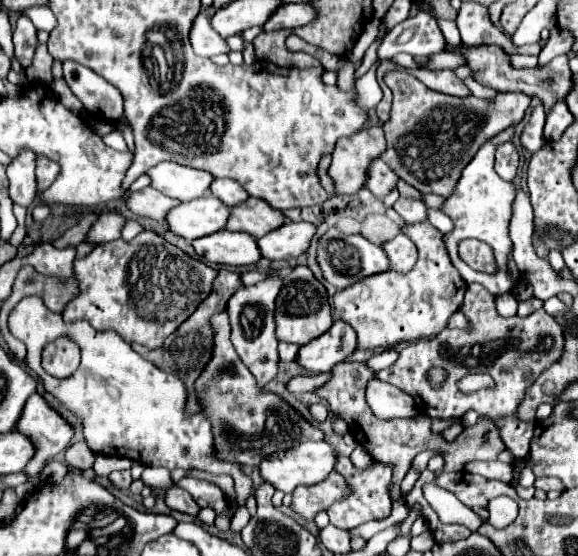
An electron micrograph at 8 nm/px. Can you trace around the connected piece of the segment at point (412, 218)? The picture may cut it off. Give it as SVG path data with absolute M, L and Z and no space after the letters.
M400 197L398 203L394 205L394 209L408 223L422 223L422 221L428 219L428 207L422 201L416 201L416 199Z

